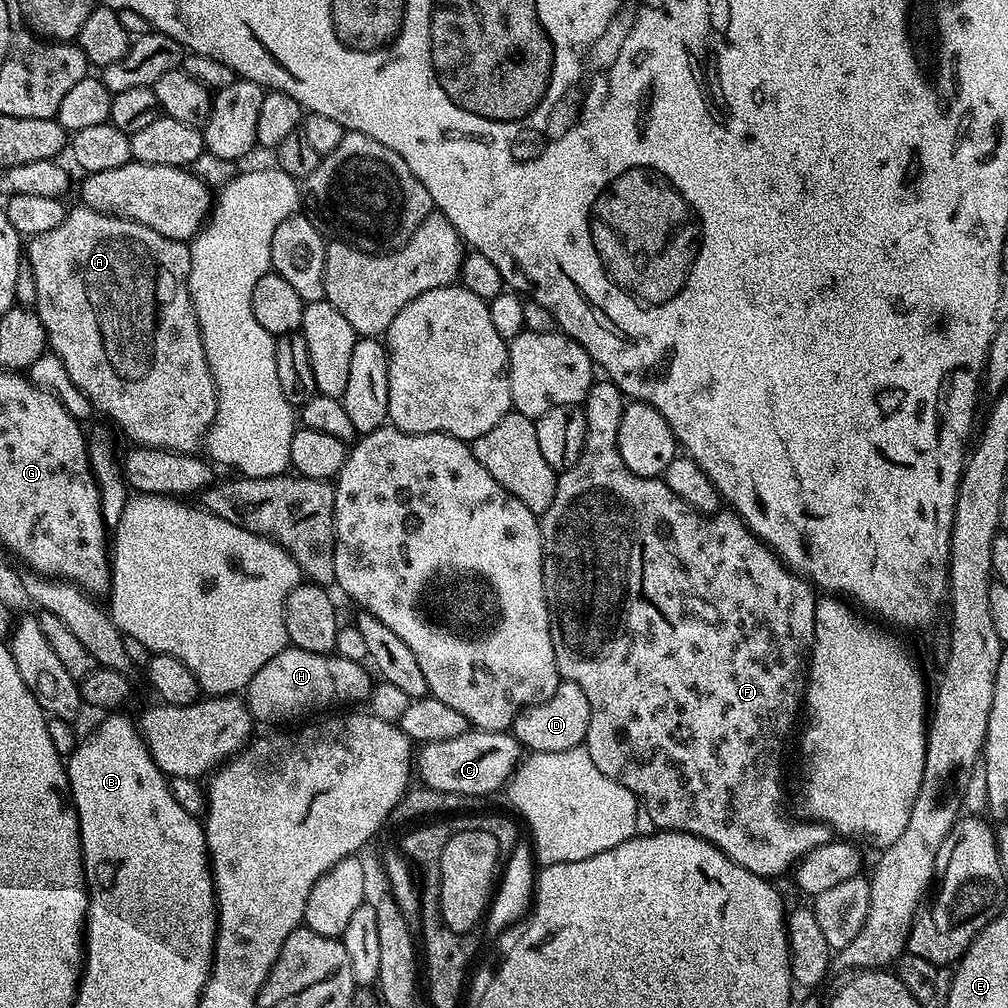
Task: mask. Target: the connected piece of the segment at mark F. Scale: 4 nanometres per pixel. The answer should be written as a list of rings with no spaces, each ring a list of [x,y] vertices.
[[[607,378],[597,379],[590,386],[588,397],[584,399],[582,405],[586,414],[586,442],[582,454],[578,458],[578,462],[574,462],[574,466],[570,466],[566,471],[559,473],[556,482],[556,493],[554,494],[554,502],[550,502],[550,506],[539,517],[540,533],[542,534],[542,542],[544,543],[544,597],[548,603],[548,621],[550,622],[550,638],[554,646],[554,658],[556,659],[556,669],[560,671],[563,679],[570,682],[578,682],[578,686],[582,686],[582,690],[586,694],[586,702],[590,702],[590,726],[588,733],[584,739],[590,758],[594,758],[594,766],[598,766],[598,770],[602,770],[602,774],[606,774],[606,778],[614,778],[614,782],[618,782],[622,786],[626,786],[626,790],[630,790],[640,801],[642,812],[645,817],[648,816],[656,823],[657,829],[665,832],[685,832],[692,837],[702,838],[713,848],[722,850],[722,854],[726,854],[726,858],[730,858],[738,866],[742,866],[746,870],[750,870],[754,874],[765,878],[777,878],[783,872],[791,873],[799,864],[800,859],[806,854],[810,854],[810,850],[818,850],[818,846],[826,846],[826,842],[830,842],[834,838],[834,833],[827,824],[822,824],[807,818],[799,818],[788,816],[788,812],[784,809],[784,743],[788,740],[788,735],[792,732],[792,723],[796,720],[796,711],[801,711],[802,701],[806,695],[806,685],[808,683],[808,665],[810,663],[810,653],[812,651],[812,639],[814,639],[814,618],[816,617],[816,601],[817,593],[814,591],[813,585],[809,584],[802,576],[797,576],[792,569],[786,567],[780,557],[776,555],[772,549],[767,548],[755,536],[749,528],[744,525],[744,521],[731,510],[721,510],[712,515],[704,515],[691,508],[686,502],[682,502],[682,498],[678,498],[678,494],[674,494],[674,490],[670,490],[670,486],[664,483],[663,479],[654,476],[639,476],[629,470],[622,462],[622,454],[618,454],[618,422],[624,413],[626,397],[623,392],[618,390],[618,386]]]

